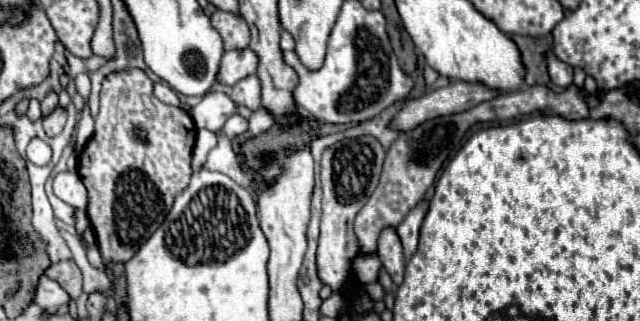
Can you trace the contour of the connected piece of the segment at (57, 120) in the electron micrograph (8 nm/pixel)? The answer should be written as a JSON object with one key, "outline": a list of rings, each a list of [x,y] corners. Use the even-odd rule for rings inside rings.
{"outline":[[[58,106],[50,116],[42,118],[42,122],[44,122],[44,130],[46,130],[46,132],[54,132],[54,134],[58,134],[58,132],[62,132],[64,122],[66,122],[66,110]]]}

